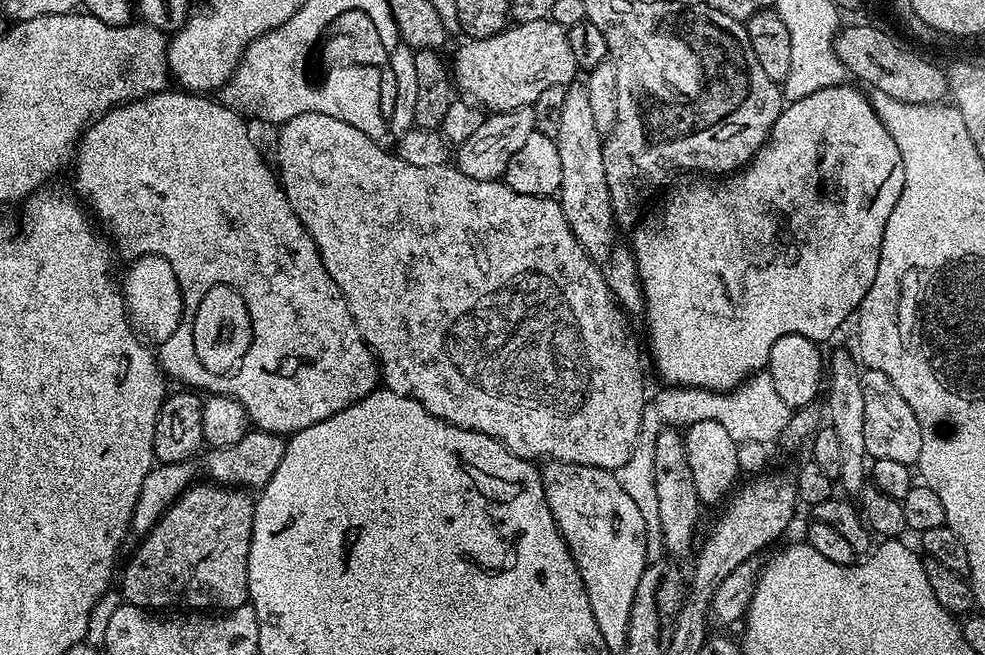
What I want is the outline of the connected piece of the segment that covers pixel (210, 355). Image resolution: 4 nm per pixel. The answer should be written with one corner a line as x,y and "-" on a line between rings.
212,280
204,292
202,302
194,310
192,331
192,360
208,372
208,376
236,376
248,360
248,352
256,348
256,320
252,320
252,308
248,308
248,296
232,284
232,280

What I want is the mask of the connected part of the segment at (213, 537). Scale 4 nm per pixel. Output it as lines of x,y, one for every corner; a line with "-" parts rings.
196,484
185,487
180,495
176,497
172,505
165,509
163,516
156,521
151,529
143,537
144,540
136,548
136,553
128,560
128,565
124,568
124,577
119,577
118,588
123,603
133,604
136,608
145,610
160,610
156,608
184,608
180,610
219,610
221,613
232,611
232,609
249,603
248,599
248,559
250,558
250,542
252,541
252,513
254,511
254,500
247,491
236,486
224,486
219,488
216,484

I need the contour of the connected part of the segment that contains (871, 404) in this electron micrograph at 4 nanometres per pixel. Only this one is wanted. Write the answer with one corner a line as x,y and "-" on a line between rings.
864,368
860,374
860,381
866,450
869,457
872,460
894,458
903,464
915,465
922,454
922,426
918,426
918,418
914,410
910,410
906,398
898,394
894,382
890,382
890,378
882,374
882,370

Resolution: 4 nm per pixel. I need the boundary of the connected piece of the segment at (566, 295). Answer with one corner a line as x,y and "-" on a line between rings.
298,114
279,125
278,132
280,138
276,144
280,149
276,152
276,160
280,163
280,186
290,206
296,204
294,214
300,212
297,219
315,244
325,270
343,294
357,332
378,361
383,387
394,390
394,394
409,396
430,414
459,428
469,428
494,437
515,456
549,456
547,459
552,462
585,464
609,470
624,465
626,458
630,458
632,447
636,445
636,435
646,407
640,348
628,329
629,317
613,300
612,291
602,278
600,269
570,230
566,214
560,209
559,199
518,194
500,180
475,180
463,176
455,166
412,166
391,151
383,152
381,145
366,138
362,130
354,130
354,126
338,118
330,118
330,114

